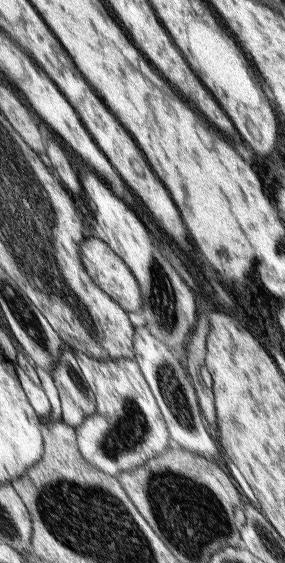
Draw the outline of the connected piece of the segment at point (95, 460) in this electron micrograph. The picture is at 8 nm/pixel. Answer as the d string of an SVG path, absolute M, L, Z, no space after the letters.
M73 352L73 356L81 370L83 384L95 398L95 412L75 428L77 450L83 460L107 476L117 476L119 472L133 472L133 468L143 462L165 454L171 446L171 436L137 362L99 362L83 352Z

